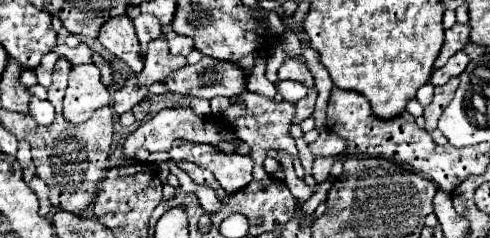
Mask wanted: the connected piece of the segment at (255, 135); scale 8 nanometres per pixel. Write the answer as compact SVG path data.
M249 91L243 93L243 97L239 97L239 99L247 103L247 113L243 113L243 117L239 117L239 121L235 123L235 133L241 141L245 141L251 147L249 157L253 159L255 165L259 165L259 163L263 165L269 149L291 147L293 139L289 137L289 125L291 125L293 115L295 115L295 105L291 105L287 101L277 103L273 99L267 99L267 97L249 93Z

